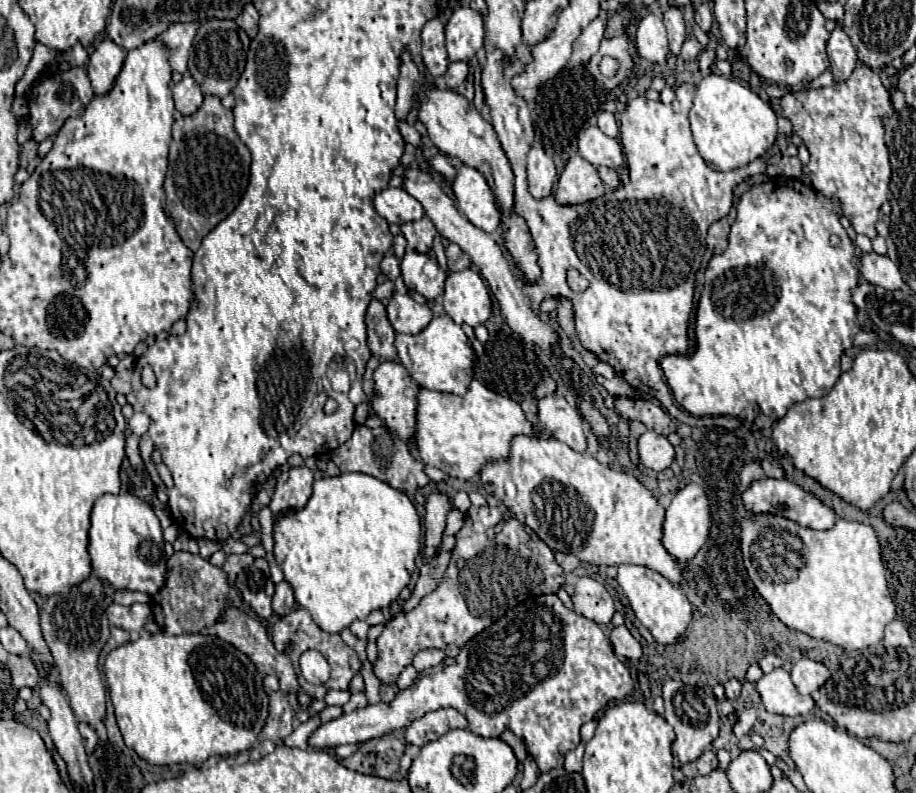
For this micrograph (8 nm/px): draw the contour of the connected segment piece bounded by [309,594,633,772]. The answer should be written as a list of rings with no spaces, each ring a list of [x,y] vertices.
[[[539,596],[521,602],[517,608],[501,616],[491,628],[471,638],[457,658],[445,658],[439,666],[419,672],[411,688],[401,690],[393,702],[379,702],[365,706],[337,720],[321,724],[309,738],[309,746],[327,748],[339,744],[359,744],[383,736],[397,728],[409,726],[413,720],[439,708],[455,708],[469,720],[469,730],[481,738],[499,738],[505,728],[523,738],[527,752],[533,756],[541,772],[549,772],[563,764],[565,752],[579,744],[579,728],[583,722],[595,718],[609,702],[625,700],[633,692],[633,678],[627,664],[615,654],[609,638],[599,624],[587,620],[553,596]]]

